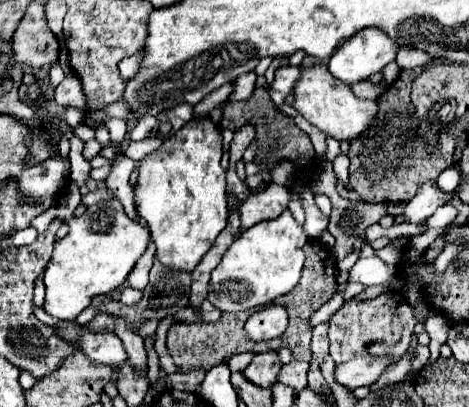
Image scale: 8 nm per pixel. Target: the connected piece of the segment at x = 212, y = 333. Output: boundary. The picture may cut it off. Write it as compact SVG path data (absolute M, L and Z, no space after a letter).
M248 311L242 313L224 313L220 321L216 323L202 323L202 325L186 325L186 323L174 323L168 329L168 351L176 363L176 367L186 367L180 369L180 373L190 373L190 371L208 371L218 363L226 363L232 355L238 353L248 353L248 351L262 351L266 343L254 343L248 333L244 331L244 323L248 319Z

